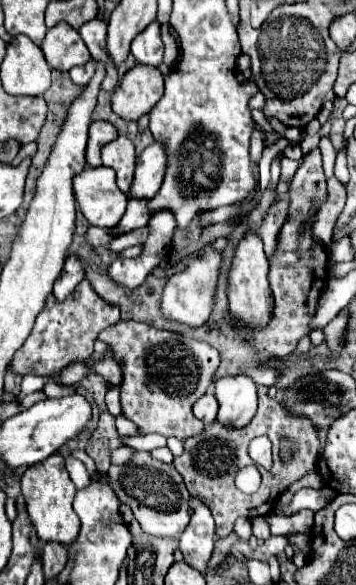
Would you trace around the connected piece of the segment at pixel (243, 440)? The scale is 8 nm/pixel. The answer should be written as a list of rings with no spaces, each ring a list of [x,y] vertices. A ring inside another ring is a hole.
[[[259,386],[259,410],[257,410],[255,418],[251,420],[251,424],[247,424],[245,428],[239,428],[239,430],[229,430],[227,426],[221,426],[215,422],[209,428],[205,428],[201,432],[201,436],[193,436],[193,438],[185,440],[185,452],[179,458],[175,458],[175,462],[173,462],[177,472],[183,476],[189,494],[201,496],[201,500],[213,512],[219,536],[229,536],[233,532],[233,524],[239,516],[253,518],[253,516],[261,516],[261,514],[265,516],[265,514],[273,512],[277,498],[285,492],[285,488],[289,488],[293,482],[297,482],[305,474],[313,472],[317,466],[317,458],[319,458],[317,430],[313,428],[313,424],[309,424],[309,420],[299,418],[299,416],[289,416],[289,412],[285,412],[277,400],[271,400],[267,396],[267,390],[269,390],[267,386]],[[261,434],[267,434],[269,438],[273,438],[273,462],[275,464],[271,470],[259,468],[259,472],[263,476],[261,488],[257,490],[257,494],[249,496],[249,494],[243,494],[241,490],[237,490],[233,478],[239,468],[253,464],[253,460],[247,454],[247,446],[249,446],[251,438],[261,436]],[[285,434],[291,436],[291,440],[295,442],[295,448],[297,448],[289,462],[279,458],[281,456],[279,442]]]

